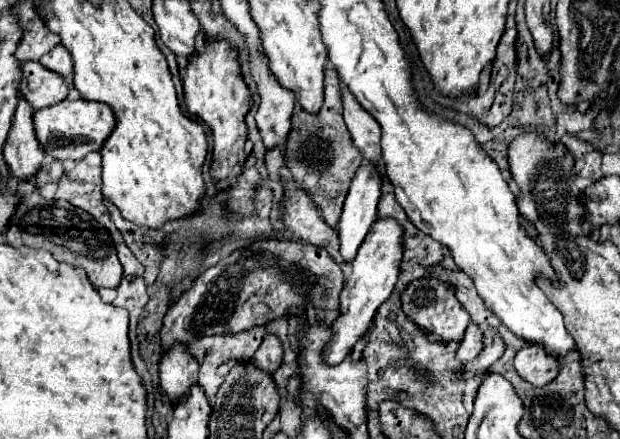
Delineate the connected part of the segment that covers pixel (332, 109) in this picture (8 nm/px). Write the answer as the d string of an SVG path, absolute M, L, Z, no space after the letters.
M334 68L326 70L326 90L324 90L324 104L320 112L310 114L302 108L292 116L292 130L286 140L284 160L290 178L312 198L318 206L322 218L334 226L340 220L342 204L350 182L354 180L360 164L362 152L352 144L350 132L344 124L342 116L342 94L340 94L340 78Z

